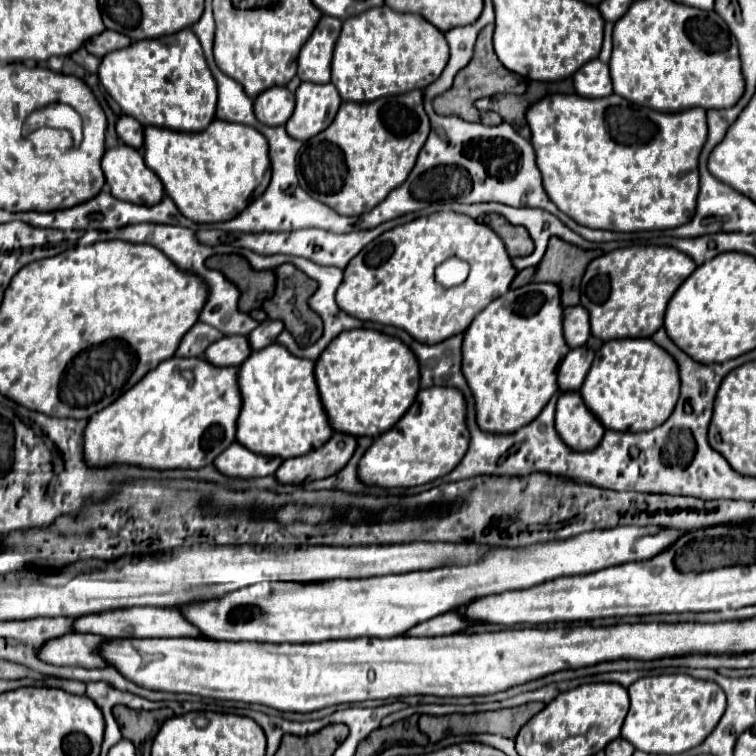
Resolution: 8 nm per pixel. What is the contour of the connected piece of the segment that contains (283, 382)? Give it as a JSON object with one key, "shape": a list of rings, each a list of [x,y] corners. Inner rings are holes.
{"shape":[[[273,343],[261,351],[253,351],[247,363],[239,367],[239,387],[243,397],[243,407],[237,423],[237,441],[243,443],[247,449],[261,453],[261,455],[279,455],[283,459],[305,455],[313,449],[319,449],[327,439],[335,433],[327,411],[323,407],[319,387],[315,381],[315,361],[295,357],[287,351],[287,347]]]}

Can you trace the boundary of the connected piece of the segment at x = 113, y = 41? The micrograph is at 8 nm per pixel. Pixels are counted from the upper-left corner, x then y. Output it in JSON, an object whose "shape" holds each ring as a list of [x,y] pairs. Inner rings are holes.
{"shape":[[[103,31],[95,37],[91,37],[83,47],[87,51],[91,51],[91,55],[97,55],[97,57],[103,57],[107,55],[109,51],[115,51],[115,49],[123,49],[131,43],[131,39],[127,39],[125,35],[117,33],[117,31]]]}

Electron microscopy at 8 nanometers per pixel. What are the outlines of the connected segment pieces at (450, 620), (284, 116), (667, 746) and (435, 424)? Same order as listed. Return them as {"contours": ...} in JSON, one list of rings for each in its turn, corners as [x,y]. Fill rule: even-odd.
{"contours":[[[[439,615],[439,617],[433,617],[429,621],[423,621],[415,627],[411,627],[405,635],[411,635],[411,637],[437,637],[437,635],[451,635],[451,633],[457,633],[461,629],[465,629],[469,623],[463,623],[463,619],[459,619],[459,615]]],[[[271,87],[255,97],[255,117],[265,125],[285,125],[295,107],[293,93],[287,87]]],[[[655,675],[641,677],[629,687],[630,708],[621,728],[621,737],[645,753],[683,753],[705,741],[725,711],[725,693],[713,681],[701,681],[691,675]]],[[[429,387],[421,389],[417,395],[417,401],[411,405],[407,415],[399,419],[399,423],[375,439],[375,443],[367,449],[359,463],[359,479],[367,485],[379,485],[379,487],[415,487],[429,483],[437,477],[443,477],[451,473],[463,455],[467,453],[471,435],[467,429],[467,401],[461,391],[455,387]]]]}

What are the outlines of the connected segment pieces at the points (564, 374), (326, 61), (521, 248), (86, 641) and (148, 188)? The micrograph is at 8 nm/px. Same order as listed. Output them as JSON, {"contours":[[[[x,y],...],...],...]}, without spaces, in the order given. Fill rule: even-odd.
{"contours":[[[[589,347],[571,349],[559,365],[559,377],[557,377],[559,389],[561,391],[579,389],[583,385],[583,379],[587,377],[593,359],[595,359],[595,351]]],[[[323,15],[311,33],[311,37],[305,41],[299,53],[297,61],[297,77],[301,81],[313,81],[313,83],[329,83],[331,73],[331,55],[333,45],[339,37],[341,21],[331,15]]],[[[489,215],[489,225],[499,237],[503,239],[509,257],[525,257],[533,251],[533,241],[529,239],[529,233],[521,225],[511,225],[503,215]]],[[[67,633],[67,635],[61,635],[57,639],[49,639],[41,645],[41,649],[37,651],[37,659],[43,661],[43,663],[49,663],[49,665],[71,665],[71,667],[105,667],[103,659],[99,659],[99,655],[91,655],[91,647],[95,647],[95,643],[99,643],[99,639],[105,639],[105,637],[99,637],[99,635],[81,635],[81,633]]],[[[125,143],[107,149],[101,167],[107,187],[117,199],[151,205],[159,203],[165,193],[159,177],[143,163],[141,153]]]]}

